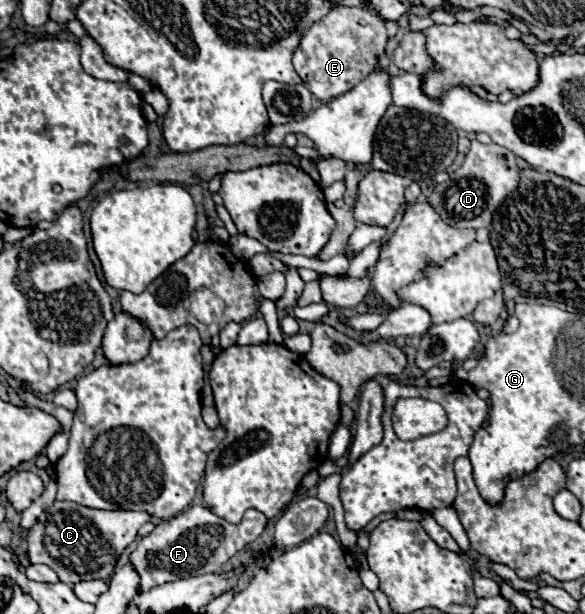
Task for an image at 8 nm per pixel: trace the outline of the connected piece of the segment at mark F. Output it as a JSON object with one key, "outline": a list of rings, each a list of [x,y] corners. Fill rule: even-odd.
{"outline":[[[204,505],[188,507],[180,515],[156,525],[154,531],[142,537],[136,549],[130,553],[130,563],[140,577],[140,589],[148,591],[168,581],[218,571],[248,543],[256,541],[266,529],[266,525],[268,519],[258,509],[248,509],[240,525],[230,525],[218,515],[214,515],[212,511],[208,511],[208,507]]]}

